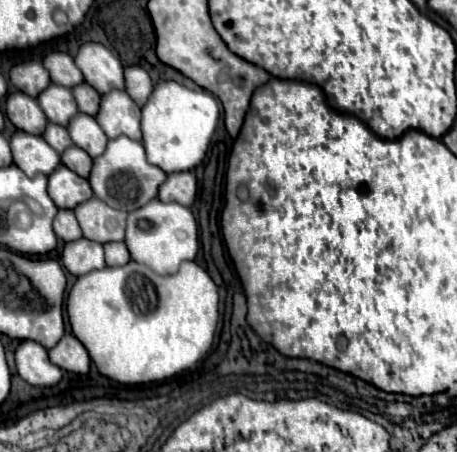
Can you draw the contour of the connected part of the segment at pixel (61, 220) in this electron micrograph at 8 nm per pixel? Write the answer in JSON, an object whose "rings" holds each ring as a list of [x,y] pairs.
{"rings":[[[59,209],[57,211],[57,215],[53,219],[53,231],[63,241],[75,241],[75,239],[83,237],[81,227],[79,227],[73,211],[65,211],[65,209]]]}

